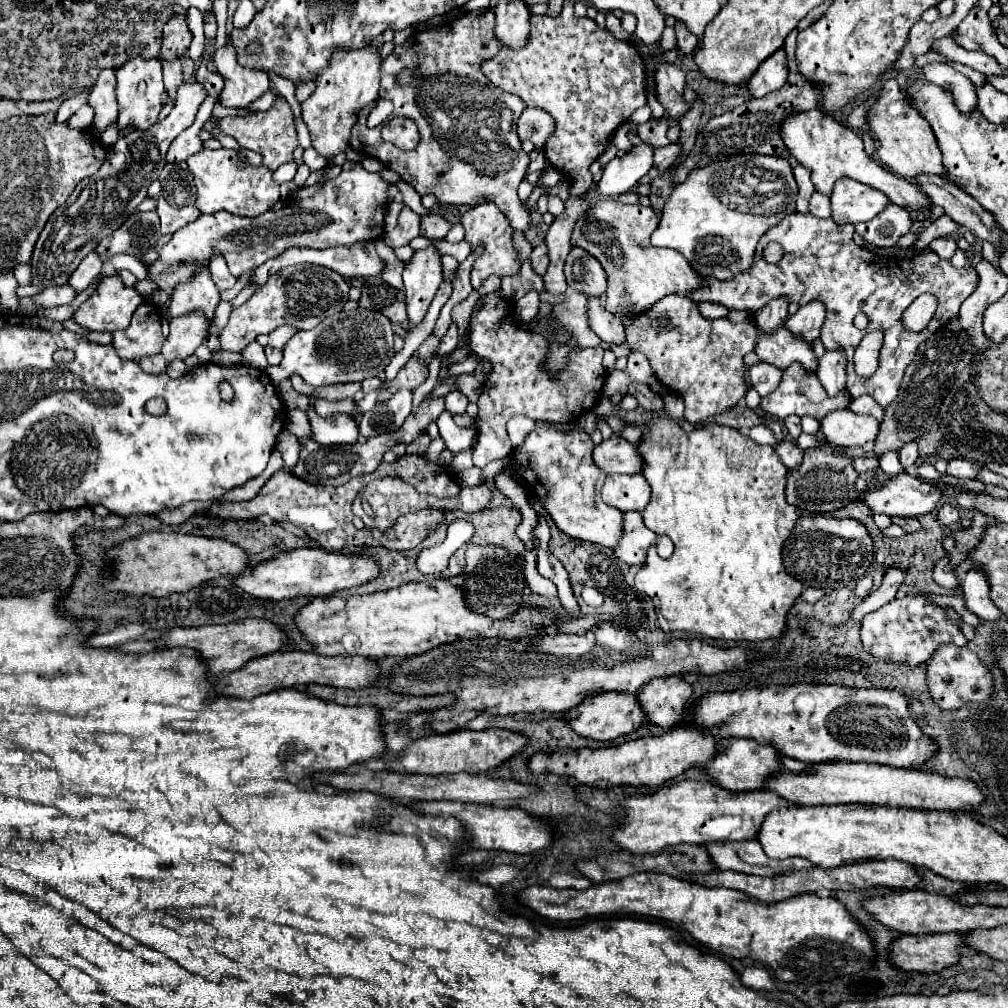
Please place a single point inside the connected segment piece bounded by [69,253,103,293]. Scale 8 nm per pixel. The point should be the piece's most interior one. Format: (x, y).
(90, 267)

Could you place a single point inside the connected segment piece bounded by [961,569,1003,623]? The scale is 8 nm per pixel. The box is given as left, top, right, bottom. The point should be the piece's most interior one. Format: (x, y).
(975, 589)

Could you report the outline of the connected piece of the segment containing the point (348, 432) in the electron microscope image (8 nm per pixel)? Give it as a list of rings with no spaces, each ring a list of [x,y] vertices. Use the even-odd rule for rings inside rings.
[[[313,409],[307,411],[311,423],[311,437],[321,445],[345,445],[359,439],[357,421],[349,415],[319,417]]]

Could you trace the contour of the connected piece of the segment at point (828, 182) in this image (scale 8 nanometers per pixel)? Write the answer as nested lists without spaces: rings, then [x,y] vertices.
[[[811,109],[807,113],[791,115],[781,125],[781,137],[789,149],[789,153],[811,171],[811,181],[815,189],[827,197],[831,197],[831,189],[835,181],[849,177],[855,181],[875,181],[875,189],[885,193],[891,203],[897,203],[905,209],[927,209],[929,201],[927,197],[909,181],[903,181],[903,177],[895,177],[889,169],[883,169],[883,165],[865,153],[861,137],[851,131],[849,127],[837,123],[833,117],[823,115],[819,109]]]

